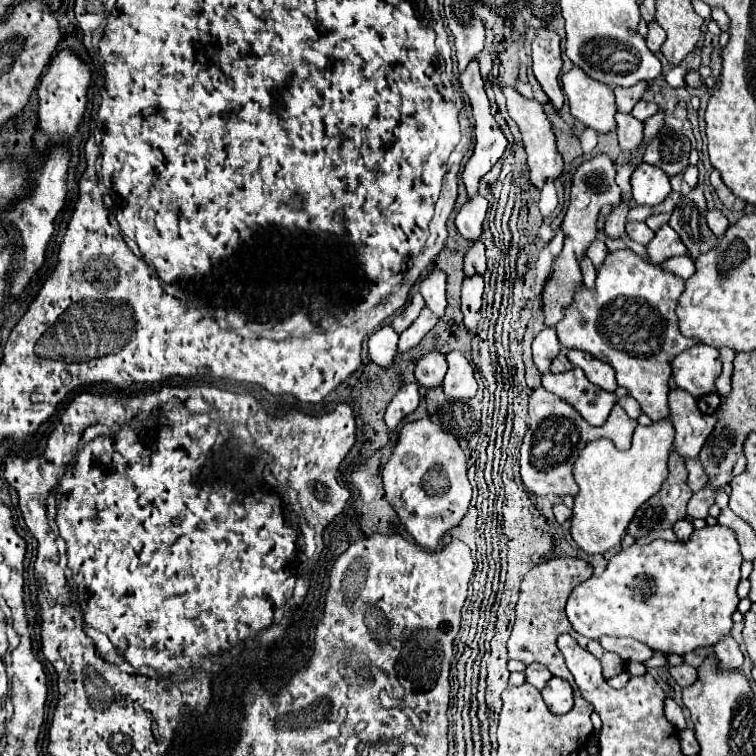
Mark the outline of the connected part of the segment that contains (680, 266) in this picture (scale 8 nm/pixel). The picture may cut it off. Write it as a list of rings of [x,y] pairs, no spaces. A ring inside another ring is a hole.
[[[675,256],[675,258],[667,258],[665,264],[659,264],[659,268],[679,276],[679,278],[691,278],[695,274],[695,264],[689,256]]]

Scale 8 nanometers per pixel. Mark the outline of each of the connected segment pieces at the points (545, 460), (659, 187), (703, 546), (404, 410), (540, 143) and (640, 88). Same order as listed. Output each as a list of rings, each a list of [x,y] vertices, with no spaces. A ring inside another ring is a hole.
[[[545,388],[535,390],[529,398],[529,430],[525,432],[523,444],[519,448],[519,466],[523,484],[537,496],[551,496],[551,494],[575,496],[577,490],[569,488],[573,488],[573,462],[577,460],[581,450],[589,442],[599,438],[609,438],[615,442],[619,450],[627,450],[627,446],[631,446],[631,434],[635,426],[637,422],[631,420],[619,404],[615,404],[607,422],[595,428],[589,422],[585,422],[575,408],[571,408],[555,394],[549,394]]]
[[[645,162],[631,174],[631,188],[633,188],[633,200],[645,206],[661,204],[671,192],[669,176],[663,174],[663,170],[659,170],[657,166]]]
[[[715,524],[695,530],[687,542],[653,540],[647,546],[631,544],[615,554],[601,576],[593,576],[579,584],[567,600],[567,616],[573,628],[585,638],[601,636],[631,636],[647,644],[655,652],[687,654],[701,646],[715,646],[733,628],[733,612],[737,610],[739,596],[737,584],[741,580],[741,552],[737,536],[731,528]]]
[[[413,382],[413,384],[405,384],[397,396],[391,400],[391,404],[387,406],[387,412],[385,412],[385,424],[389,430],[395,430],[401,420],[411,414],[415,408],[419,406],[419,384]]]
[[[503,88],[503,94],[505,94],[505,100],[507,100],[507,110],[509,110],[509,116],[517,122],[519,126],[519,132],[523,136],[523,146],[525,146],[525,152],[527,152],[527,164],[529,164],[529,172],[531,172],[531,182],[535,188],[543,188],[543,184],[547,180],[555,180],[561,176],[563,172],[563,158],[555,146],[555,134],[553,134],[553,128],[549,124],[549,120],[545,118],[543,114],[543,108],[539,106],[537,100],[529,100],[529,98],[523,98],[517,90],[513,88]]]
[[[637,82],[637,84],[631,86],[631,88],[615,88],[617,110],[619,110],[619,112],[631,112],[633,106],[641,100],[645,88],[647,88],[647,82]]]

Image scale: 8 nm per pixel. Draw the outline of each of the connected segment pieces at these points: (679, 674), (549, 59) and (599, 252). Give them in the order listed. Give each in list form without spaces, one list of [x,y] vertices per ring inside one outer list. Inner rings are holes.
[[[689,664],[669,666],[669,672],[671,672],[671,676],[677,680],[677,684],[679,684],[681,688],[691,686],[691,684],[695,684],[695,680],[697,680],[697,670],[695,670],[693,666],[689,666]]]
[[[543,28],[539,30],[537,38],[533,40],[533,74],[537,78],[537,82],[541,84],[543,92],[547,92],[551,104],[557,108],[557,112],[563,106],[563,90],[559,86],[559,72],[563,66],[561,60],[561,46],[559,46],[561,38],[549,30]]]
[[[597,238],[597,240],[589,246],[589,250],[587,250],[587,256],[591,258],[591,262],[593,262],[595,268],[599,268],[599,266],[603,264],[603,260],[605,260],[607,254],[609,254],[609,250],[607,250],[603,238]]]

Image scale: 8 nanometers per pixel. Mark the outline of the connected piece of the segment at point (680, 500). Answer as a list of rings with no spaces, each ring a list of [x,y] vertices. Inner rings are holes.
[[[677,452],[669,456],[669,478],[663,482],[659,494],[649,498],[627,526],[627,534],[633,538],[647,536],[649,532],[673,528],[673,524],[687,516],[685,508],[691,498],[691,490],[687,486],[687,468],[685,460],[679,458]]]

